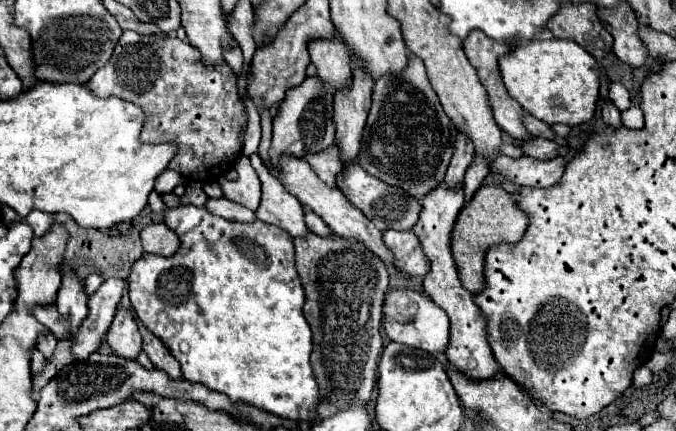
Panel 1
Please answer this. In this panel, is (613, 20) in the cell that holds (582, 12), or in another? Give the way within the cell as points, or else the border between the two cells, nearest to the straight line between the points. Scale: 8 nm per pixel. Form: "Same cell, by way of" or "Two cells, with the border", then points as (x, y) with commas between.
Two cells, with the border (598, 12), (602, 24), (613, 36), (612, 50)

